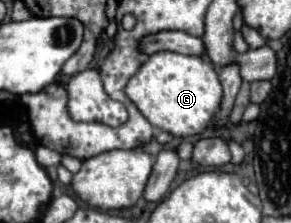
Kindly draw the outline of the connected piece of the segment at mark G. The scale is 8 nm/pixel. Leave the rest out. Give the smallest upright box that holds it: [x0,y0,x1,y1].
[125,52,223,138]

